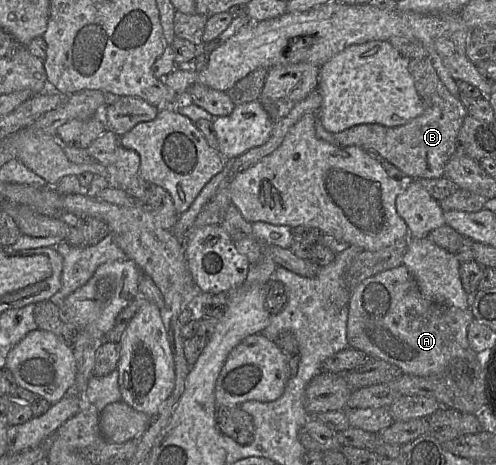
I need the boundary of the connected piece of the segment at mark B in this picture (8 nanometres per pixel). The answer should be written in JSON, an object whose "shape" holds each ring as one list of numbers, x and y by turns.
{"shape":[[394,36,389,39,391,45,407,61,408,70,414,80,414,85,423,104,424,112,405,125,386,127,380,124,359,124,342,132,334,134,336,143,340,146,358,146,365,151,375,151,388,162,396,166,404,176,413,179,434,179,444,176,444,168,449,159,456,153,456,141,464,118,468,115,467,109,460,98,453,96,440,80,432,64,429,53,422,43,414,37]]}

